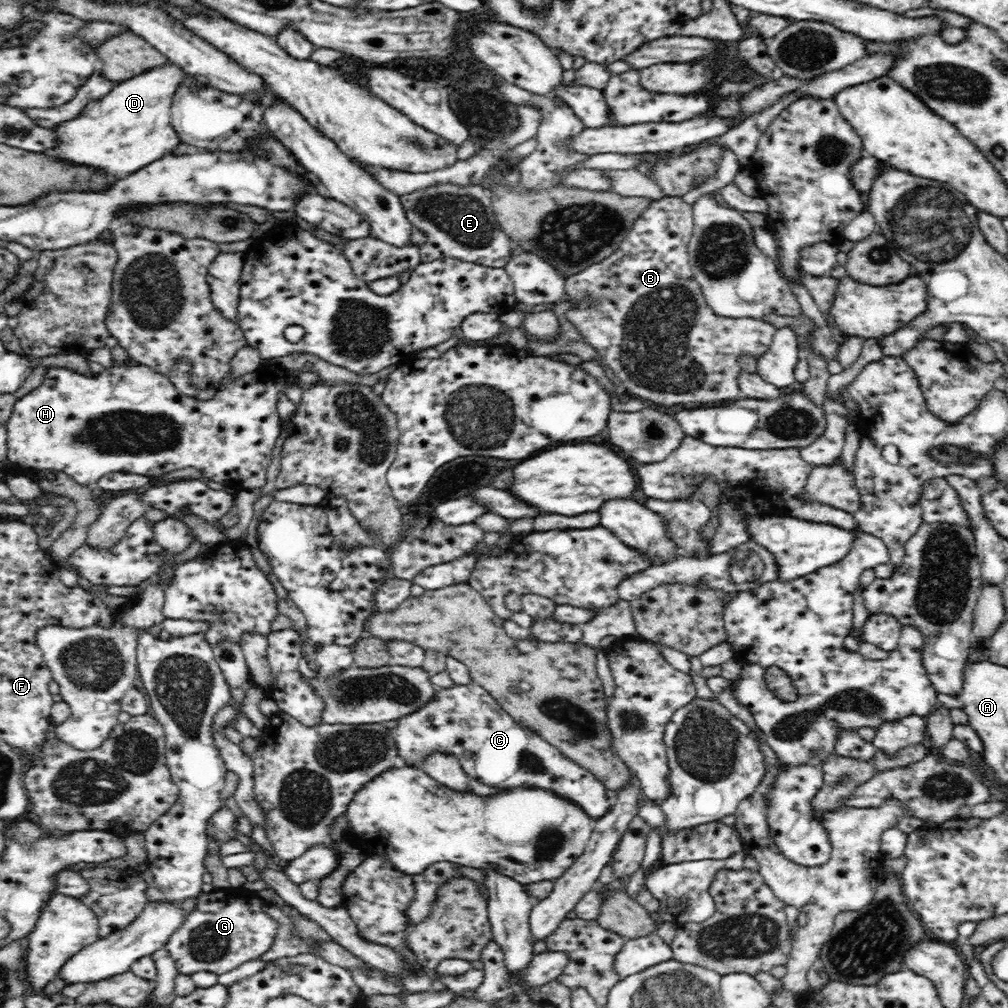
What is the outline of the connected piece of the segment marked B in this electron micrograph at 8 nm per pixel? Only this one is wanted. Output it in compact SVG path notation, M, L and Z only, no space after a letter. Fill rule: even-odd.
M665 195L661 200L652 201L640 214L620 246L608 258L565 280L565 293L570 296L572 304L584 300L584 294L591 301L586 310L568 309L565 312L567 319L599 352L615 382L622 383L630 395L655 405L736 401L740 398L736 378L742 371L738 367L738 358L742 354L754 358L764 354L777 331L762 319L726 318L708 306L689 263L693 226L692 206L683 202L681 197Z

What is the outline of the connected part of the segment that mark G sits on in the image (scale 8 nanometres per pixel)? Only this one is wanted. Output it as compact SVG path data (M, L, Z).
M228 887L201 893L196 900L196 907L185 917L180 928L170 934L164 946L180 974L202 971L224 974L240 964L260 959L274 943L278 924L262 912L266 903L255 892Z

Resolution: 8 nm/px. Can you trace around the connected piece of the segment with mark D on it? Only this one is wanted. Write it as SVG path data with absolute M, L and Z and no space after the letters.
M171 63L160 68L144 71L116 88L102 100L90 102L80 118L69 120L56 127L60 144L54 148L54 156L86 164L104 170L106 174L132 174L142 166L158 160L170 152L181 140L171 123L171 106L179 86L190 85L192 89L208 87Z

